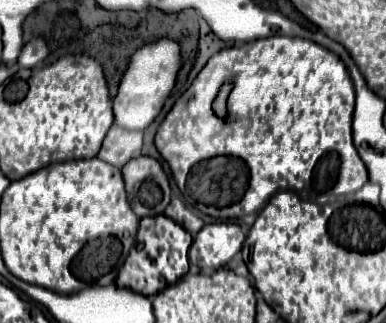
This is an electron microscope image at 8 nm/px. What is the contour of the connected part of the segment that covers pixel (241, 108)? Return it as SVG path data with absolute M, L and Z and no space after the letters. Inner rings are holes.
M272 36L214 54L164 116L156 132L156 148L168 162L184 202L212 218L230 220L258 212L278 190L306 190L312 202L326 204L368 182L366 166L352 144L352 112L354 86L336 54L310 40ZM228 80L234 82L234 90L230 94L232 122L226 124L214 116L212 100Z

